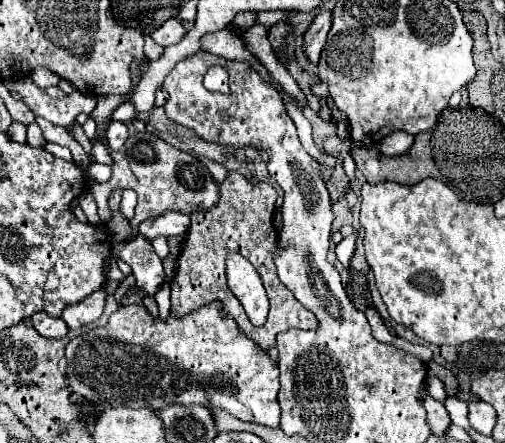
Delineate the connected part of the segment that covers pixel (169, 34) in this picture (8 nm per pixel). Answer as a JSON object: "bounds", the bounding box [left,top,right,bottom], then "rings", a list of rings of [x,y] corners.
{"bounds":[152,19,184,47],"rings":[[[168,19],[160,29],[156,29],[152,33],[152,39],[162,45],[162,47],[168,47],[168,45],[174,45],[178,43],[180,39],[184,37],[184,27],[178,19]]]}

